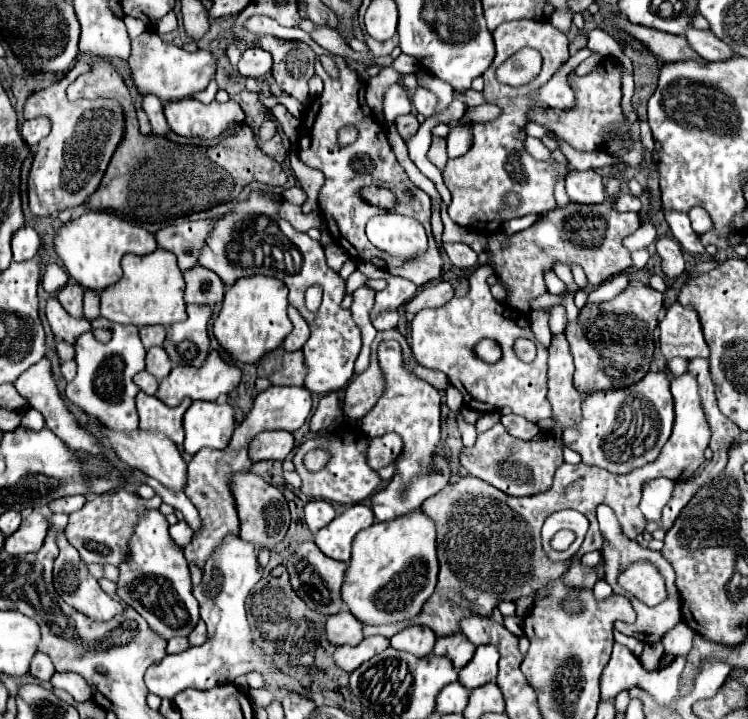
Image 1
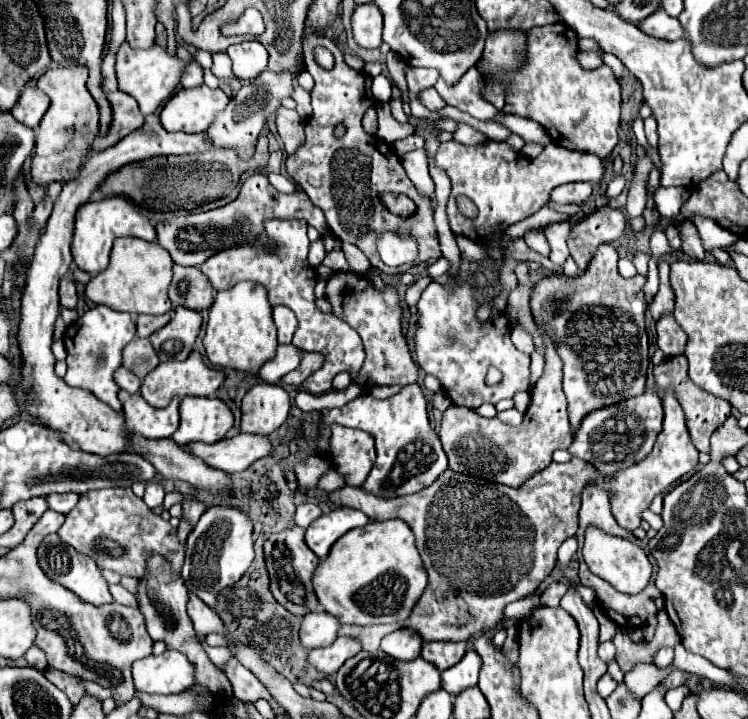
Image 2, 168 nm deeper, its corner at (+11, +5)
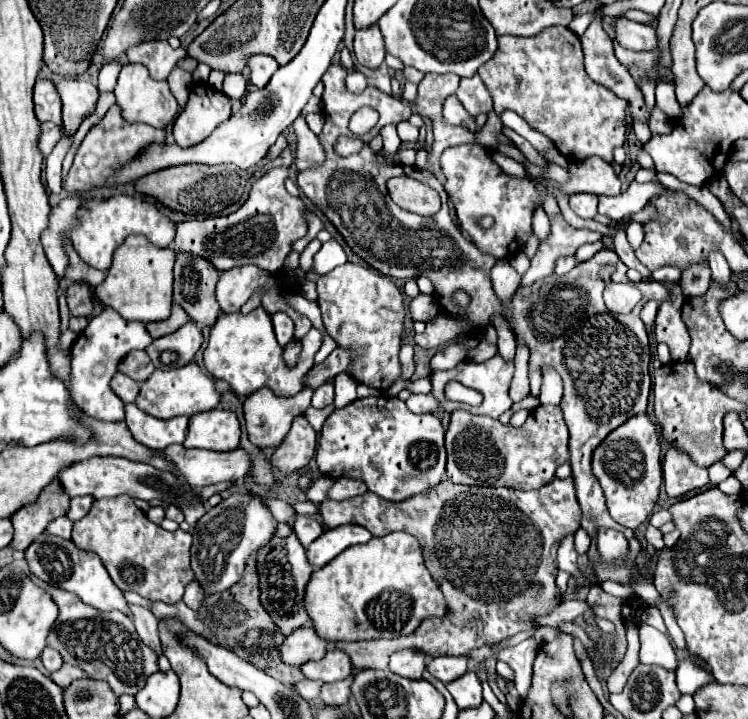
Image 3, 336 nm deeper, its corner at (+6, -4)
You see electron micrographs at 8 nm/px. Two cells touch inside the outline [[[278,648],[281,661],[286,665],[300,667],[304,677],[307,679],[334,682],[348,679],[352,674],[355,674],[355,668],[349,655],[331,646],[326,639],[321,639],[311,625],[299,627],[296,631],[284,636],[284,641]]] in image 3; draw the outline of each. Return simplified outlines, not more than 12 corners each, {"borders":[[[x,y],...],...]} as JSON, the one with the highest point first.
{"borders":[[[313,626],[299,627],[279,646],[286,665],[324,657],[330,642]],[[333,646],[300,668],[305,678],[341,681],[355,674],[349,655]]]}

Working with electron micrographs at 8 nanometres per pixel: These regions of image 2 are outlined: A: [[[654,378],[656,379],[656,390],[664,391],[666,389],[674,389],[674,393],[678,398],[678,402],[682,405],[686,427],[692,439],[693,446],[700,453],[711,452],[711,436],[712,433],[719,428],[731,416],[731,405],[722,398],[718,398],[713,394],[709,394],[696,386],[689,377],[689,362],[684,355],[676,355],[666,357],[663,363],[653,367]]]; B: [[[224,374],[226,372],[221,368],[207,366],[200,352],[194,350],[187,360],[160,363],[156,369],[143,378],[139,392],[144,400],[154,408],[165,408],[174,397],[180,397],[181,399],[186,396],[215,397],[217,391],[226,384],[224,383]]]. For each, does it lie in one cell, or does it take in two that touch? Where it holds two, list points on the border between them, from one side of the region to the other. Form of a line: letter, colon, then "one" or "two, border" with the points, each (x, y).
A: one
B: one

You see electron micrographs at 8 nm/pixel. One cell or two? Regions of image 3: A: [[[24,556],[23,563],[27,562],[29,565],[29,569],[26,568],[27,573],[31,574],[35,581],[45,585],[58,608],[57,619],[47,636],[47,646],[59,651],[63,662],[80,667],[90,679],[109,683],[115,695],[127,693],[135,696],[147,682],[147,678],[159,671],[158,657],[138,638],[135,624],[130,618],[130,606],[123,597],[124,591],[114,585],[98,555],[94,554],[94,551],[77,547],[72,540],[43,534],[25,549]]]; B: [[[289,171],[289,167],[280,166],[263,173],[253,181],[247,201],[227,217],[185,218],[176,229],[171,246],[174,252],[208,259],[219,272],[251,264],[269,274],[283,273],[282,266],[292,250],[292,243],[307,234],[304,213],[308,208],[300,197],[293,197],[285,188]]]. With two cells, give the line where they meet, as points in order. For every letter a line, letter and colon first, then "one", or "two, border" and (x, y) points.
A: two, border (46, 587), (58, 587), (72, 592), (86, 604), (101, 611), (119, 610), (129, 616)
B: one

